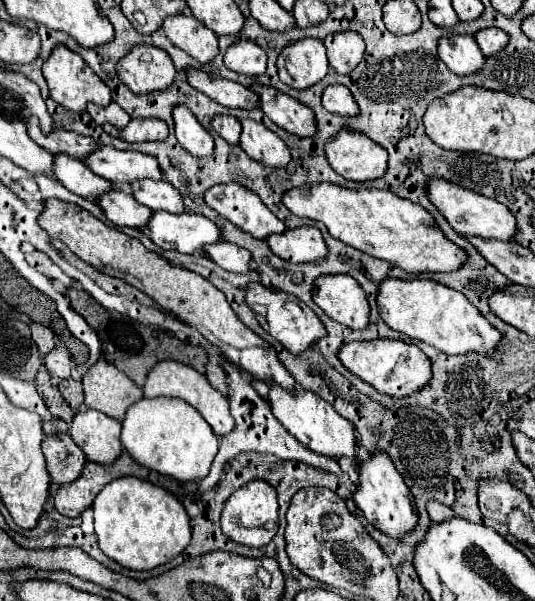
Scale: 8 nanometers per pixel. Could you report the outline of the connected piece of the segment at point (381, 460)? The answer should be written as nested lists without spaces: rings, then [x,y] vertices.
[[[373,451],[369,459],[359,461],[359,481],[357,489],[353,491],[355,505],[363,511],[369,523],[373,523],[379,531],[389,537],[403,537],[417,525],[417,511],[411,499],[411,491],[403,481],[403,475],[395,469],[391,457],[385,451]]]

